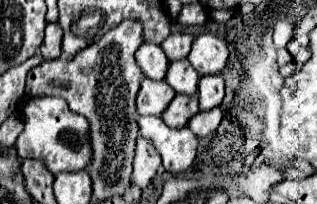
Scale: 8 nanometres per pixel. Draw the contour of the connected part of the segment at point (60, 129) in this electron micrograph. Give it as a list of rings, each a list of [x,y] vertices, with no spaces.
[[[34,96],[20,106],[24,130],[18,136],[20,158],[42,160],[52,174],[86,170],[92,162],[92,144],[88,136],[88,120],[68,110],[68,104],[58,96]]]

